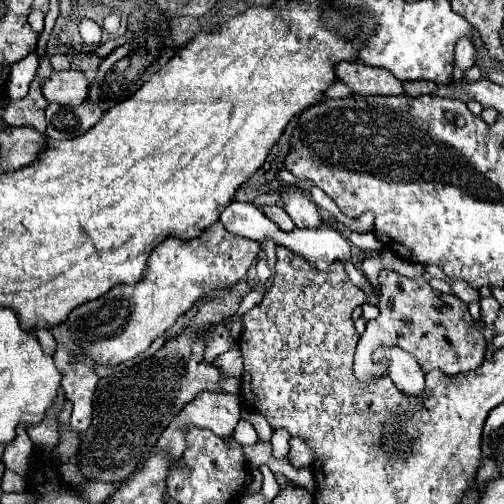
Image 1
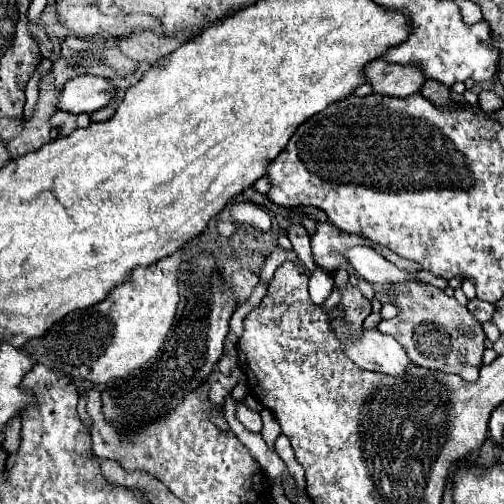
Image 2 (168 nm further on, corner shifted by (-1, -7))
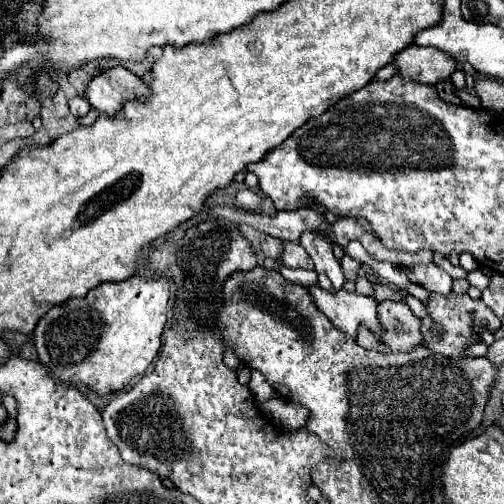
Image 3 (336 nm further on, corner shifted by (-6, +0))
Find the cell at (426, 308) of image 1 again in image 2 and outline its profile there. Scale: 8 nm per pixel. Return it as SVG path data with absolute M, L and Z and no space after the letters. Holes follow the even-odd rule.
M396 283L394 287L396 299L392 299L392 303L400 305L402 311L398 317L382 321L378 329L386 335L392 335L406 349L412 363L418 363L426 369L456 373L464 381L478 379L486 335L474 315L470 315L470 311L454 297L448 297L444 291L432 285Z

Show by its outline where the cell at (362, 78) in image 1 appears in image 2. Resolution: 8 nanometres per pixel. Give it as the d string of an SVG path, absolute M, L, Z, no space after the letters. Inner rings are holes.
M376 59L370 65L366 65L364 71L366 71L366 81L374 87L374 91L382 95L390 95L390 97L414 95L422 89L426 81L422 79L422 71L414 71L414 67L398 67L398 63L382 63L382 59Z

